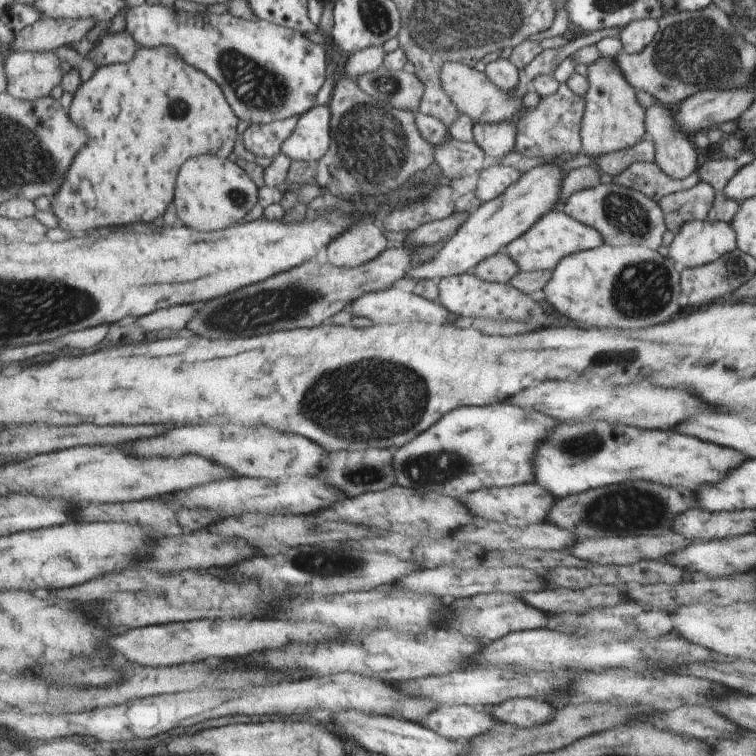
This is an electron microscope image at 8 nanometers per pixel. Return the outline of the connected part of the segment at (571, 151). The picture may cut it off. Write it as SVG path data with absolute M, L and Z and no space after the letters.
M559 83L556 94L540 98L538 106L528 111L517 122L515 148L527 156L562 156L572 158L583 151L581 142L582 121L586 109L586 98L573 90L567 83Z

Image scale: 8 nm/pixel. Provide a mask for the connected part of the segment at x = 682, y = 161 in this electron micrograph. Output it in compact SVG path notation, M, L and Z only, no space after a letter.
M660 102L645 109L645 130L646 137L655 144L655 161L658 166L673 179L685 179L698 171L698 160L696 159L695 145L691 137L682 134L673 124L672 113L662 108Z

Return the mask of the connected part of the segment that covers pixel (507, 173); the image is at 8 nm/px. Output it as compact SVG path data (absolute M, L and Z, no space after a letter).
M494 164L482 169L476 184L475 195L480 202L488 202L500 196L511 184L520 178L520 171L512 166Z

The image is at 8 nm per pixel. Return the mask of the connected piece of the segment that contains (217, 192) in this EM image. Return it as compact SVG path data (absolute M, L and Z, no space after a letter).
M204 155L190 160L186 170L182 170L178 198L182 200L176 202L176 206L180 206L176 210L184 216L184 224L202 232L214 232L244 220L258 202L258 188L238 164L218 155Z

